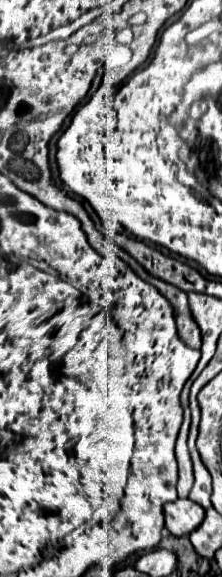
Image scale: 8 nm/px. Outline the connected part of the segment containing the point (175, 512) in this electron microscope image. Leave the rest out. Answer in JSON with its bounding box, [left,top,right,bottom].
[165,499,205,535]

